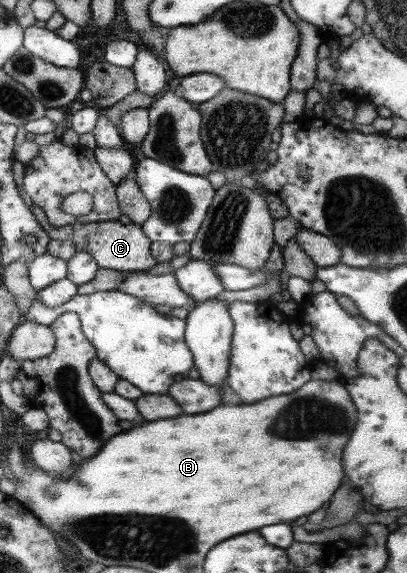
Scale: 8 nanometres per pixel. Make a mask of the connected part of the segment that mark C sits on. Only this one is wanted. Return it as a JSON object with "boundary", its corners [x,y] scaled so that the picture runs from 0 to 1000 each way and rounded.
{"boundary":[[[86,358],[76,372],[101,394],[101,400],[125,419],[174,419],[187,440],[209,440],[233,454],[238,466],[275,469],[292,475],[356,475],[383,461],[381,450],[369,442],[369,421],[337,391],[297,391],[290,384],[238,389],[179,389],[150,396],[120,393],[108,368]]]}

